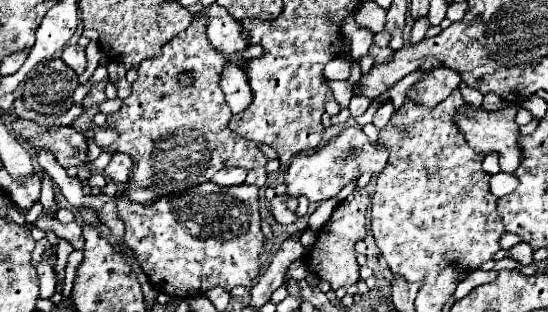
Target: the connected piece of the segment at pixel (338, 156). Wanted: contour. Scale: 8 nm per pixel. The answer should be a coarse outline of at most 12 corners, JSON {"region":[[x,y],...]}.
{"region":[[347,126],[297,154],[289,196],[323,202],[353,178],[377,176],[389,150]]}

